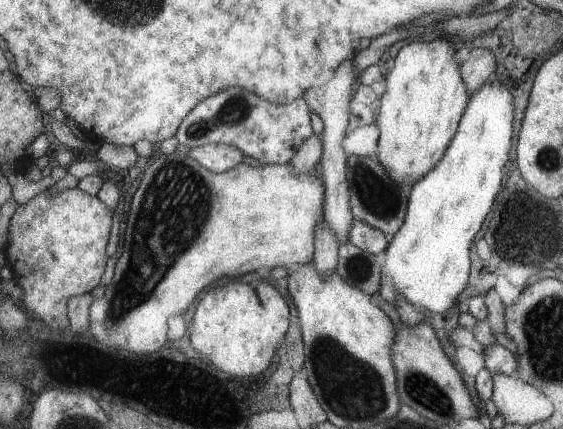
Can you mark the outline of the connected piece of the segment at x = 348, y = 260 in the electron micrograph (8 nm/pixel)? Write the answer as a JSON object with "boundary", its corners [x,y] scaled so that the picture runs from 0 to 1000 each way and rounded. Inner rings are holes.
{"boundary":[[[609,564],[600,573],[593,629],[620,667],[636,671],[659,692],[675,669],[680,604],[680,590],[661,594]]]}

